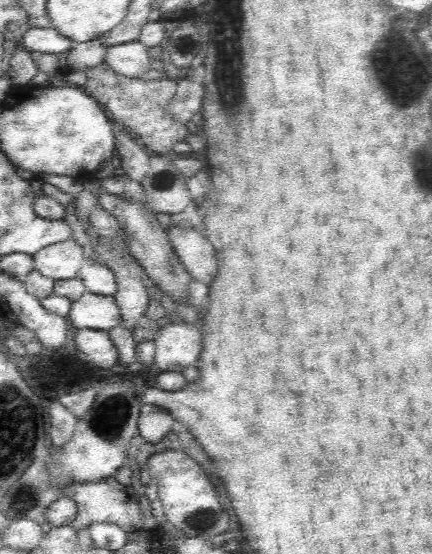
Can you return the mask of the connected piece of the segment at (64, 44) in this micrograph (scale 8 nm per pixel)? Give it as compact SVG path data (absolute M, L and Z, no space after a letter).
M31 27L23 39L19 39L19 46L27 51L41 52L43 54L58 54L67 52L73 41L61 35L56 29L37 29Z

